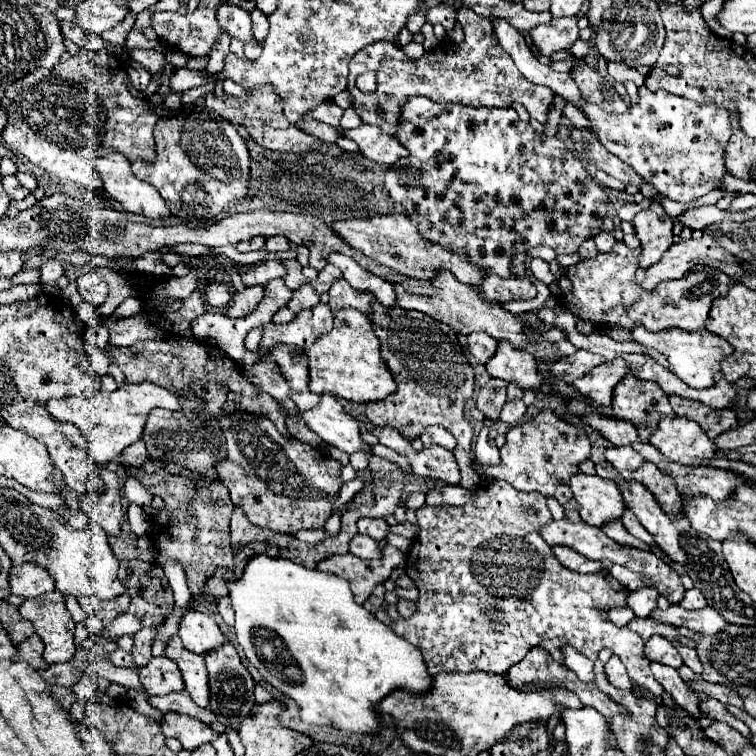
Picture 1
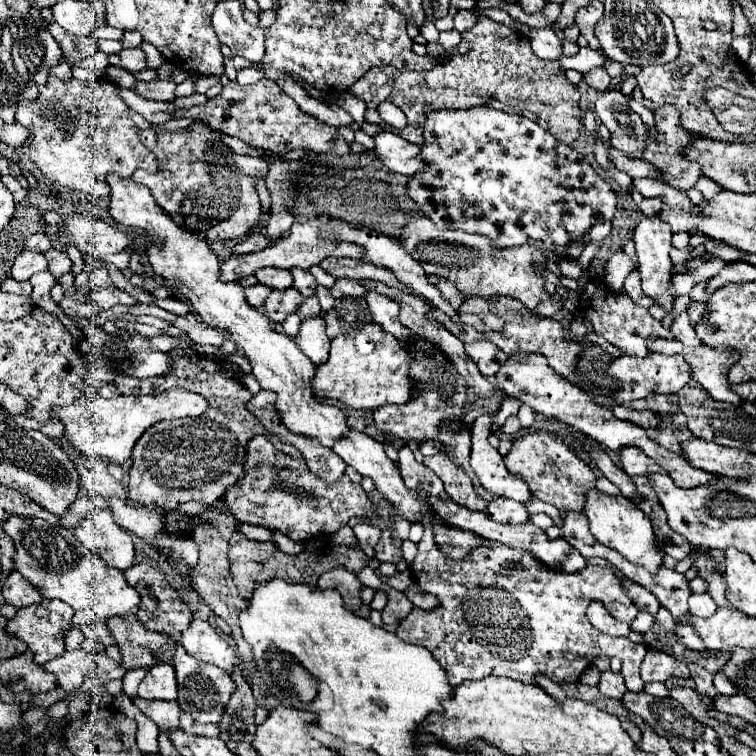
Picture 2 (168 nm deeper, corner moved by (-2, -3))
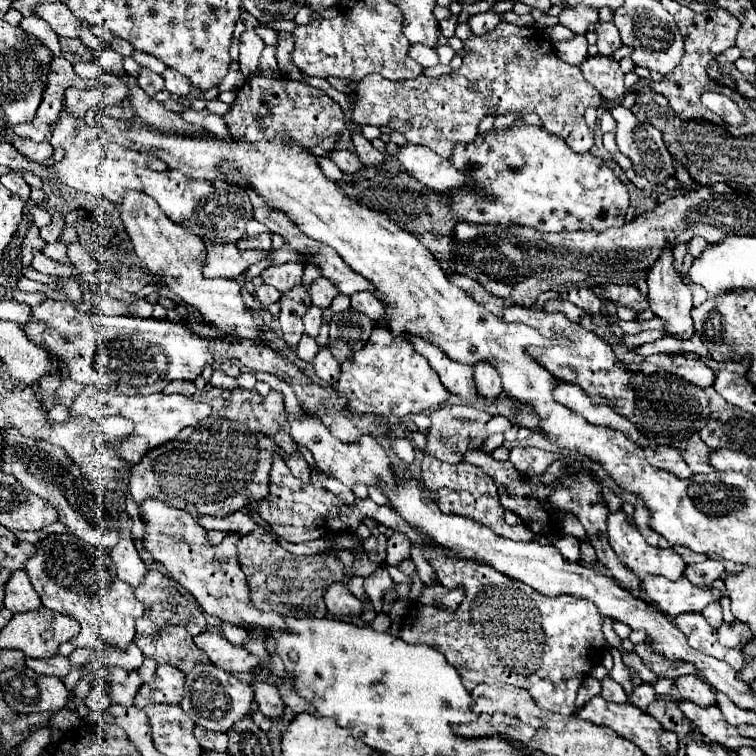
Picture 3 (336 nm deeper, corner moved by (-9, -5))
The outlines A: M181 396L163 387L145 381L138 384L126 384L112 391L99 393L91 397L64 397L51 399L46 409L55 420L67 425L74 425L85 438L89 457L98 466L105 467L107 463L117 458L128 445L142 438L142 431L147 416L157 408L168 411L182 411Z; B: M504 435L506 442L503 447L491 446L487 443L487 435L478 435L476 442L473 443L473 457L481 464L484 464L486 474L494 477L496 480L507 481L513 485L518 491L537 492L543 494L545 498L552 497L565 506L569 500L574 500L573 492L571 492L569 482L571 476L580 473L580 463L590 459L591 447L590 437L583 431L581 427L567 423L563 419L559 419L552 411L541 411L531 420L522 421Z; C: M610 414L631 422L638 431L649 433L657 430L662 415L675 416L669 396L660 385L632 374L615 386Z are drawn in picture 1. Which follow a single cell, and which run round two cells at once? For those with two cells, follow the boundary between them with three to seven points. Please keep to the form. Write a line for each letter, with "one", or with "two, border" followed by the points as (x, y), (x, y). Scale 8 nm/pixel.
A: one
B: two, border (500, 448), (499, 461), (495, 465), (487, 466)
C: one

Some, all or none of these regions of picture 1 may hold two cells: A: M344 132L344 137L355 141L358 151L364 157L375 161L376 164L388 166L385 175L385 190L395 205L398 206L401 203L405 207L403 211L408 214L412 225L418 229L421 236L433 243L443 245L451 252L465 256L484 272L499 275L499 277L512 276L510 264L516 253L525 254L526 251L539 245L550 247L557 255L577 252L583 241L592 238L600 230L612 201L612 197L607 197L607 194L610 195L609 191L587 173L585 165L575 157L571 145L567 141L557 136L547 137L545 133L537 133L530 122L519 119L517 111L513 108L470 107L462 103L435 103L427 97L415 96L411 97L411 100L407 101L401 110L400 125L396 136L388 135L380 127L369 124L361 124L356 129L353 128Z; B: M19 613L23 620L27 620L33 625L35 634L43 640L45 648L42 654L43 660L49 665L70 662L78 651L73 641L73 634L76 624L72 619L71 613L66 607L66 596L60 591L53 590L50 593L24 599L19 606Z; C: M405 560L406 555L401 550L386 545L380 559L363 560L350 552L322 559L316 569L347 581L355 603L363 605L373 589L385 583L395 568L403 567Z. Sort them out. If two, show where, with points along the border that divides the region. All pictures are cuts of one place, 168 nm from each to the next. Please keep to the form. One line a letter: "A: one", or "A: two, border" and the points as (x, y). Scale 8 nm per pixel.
A: two, border (396, 135), (398, 141), (409, 153), (388, 168)
B: one
C: one

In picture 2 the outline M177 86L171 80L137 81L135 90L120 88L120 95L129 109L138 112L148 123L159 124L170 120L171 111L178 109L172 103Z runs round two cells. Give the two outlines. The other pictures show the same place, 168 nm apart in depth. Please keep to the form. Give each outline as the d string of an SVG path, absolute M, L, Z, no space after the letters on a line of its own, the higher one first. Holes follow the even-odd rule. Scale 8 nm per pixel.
M171 80L137 81L134 92L148 100L172 102L175 98L177 84Z
M120 88L122 100L129 106L129 109L138 112L148 123L159 124L170 120L172 110L178 109L172 102L148 100L139 96L134 90Z

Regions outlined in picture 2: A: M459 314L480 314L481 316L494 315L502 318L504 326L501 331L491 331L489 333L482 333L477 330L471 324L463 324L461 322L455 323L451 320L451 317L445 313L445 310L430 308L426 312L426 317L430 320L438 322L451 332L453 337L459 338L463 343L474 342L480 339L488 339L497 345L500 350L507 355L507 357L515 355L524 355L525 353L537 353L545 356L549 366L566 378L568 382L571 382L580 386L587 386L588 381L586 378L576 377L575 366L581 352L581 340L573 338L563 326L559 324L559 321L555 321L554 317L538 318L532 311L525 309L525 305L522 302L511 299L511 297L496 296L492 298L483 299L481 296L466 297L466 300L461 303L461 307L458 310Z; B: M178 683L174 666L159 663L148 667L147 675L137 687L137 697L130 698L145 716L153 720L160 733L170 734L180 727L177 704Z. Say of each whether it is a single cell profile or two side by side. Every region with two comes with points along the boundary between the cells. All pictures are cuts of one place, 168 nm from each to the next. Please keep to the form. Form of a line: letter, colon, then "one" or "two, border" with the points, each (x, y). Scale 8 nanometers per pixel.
A: one
B: two, border (137, 695), (146, 699), (157, 698), (175, 701)

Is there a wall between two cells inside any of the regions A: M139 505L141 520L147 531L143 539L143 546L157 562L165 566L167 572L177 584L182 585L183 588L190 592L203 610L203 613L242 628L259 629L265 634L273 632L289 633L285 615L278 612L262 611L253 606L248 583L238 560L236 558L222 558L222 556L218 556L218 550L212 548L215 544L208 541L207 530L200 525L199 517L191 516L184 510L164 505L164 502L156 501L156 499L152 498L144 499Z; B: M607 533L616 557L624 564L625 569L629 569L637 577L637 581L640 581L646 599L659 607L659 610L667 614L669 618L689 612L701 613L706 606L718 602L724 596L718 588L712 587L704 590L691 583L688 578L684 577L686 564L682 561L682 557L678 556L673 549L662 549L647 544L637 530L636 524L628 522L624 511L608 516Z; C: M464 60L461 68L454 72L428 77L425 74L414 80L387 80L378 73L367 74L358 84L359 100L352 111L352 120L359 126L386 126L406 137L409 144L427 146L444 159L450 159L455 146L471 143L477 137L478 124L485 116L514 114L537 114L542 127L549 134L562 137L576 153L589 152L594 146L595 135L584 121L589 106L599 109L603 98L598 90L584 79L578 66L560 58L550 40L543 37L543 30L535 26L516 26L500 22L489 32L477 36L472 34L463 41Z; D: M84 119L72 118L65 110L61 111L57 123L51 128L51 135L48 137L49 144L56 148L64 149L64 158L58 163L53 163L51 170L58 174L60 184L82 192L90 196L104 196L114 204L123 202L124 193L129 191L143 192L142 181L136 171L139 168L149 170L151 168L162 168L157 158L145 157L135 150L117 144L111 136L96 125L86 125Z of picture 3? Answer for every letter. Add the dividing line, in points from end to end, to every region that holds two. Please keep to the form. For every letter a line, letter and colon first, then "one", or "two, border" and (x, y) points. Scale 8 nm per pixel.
A: one
B: two, border (683, 577), (681, 576), (673, 580), (657, 574), (649, 574), (642, 582), (642, 585)
C: one
D: one

